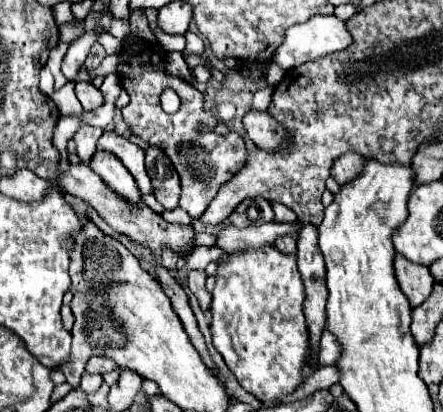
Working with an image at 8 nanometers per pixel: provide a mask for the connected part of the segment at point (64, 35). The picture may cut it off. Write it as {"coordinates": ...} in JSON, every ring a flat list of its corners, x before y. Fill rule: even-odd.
{"coordinates":[[75,20,59,27,59,38,61,42,70,44,73,40,85,33,83,20]]}

